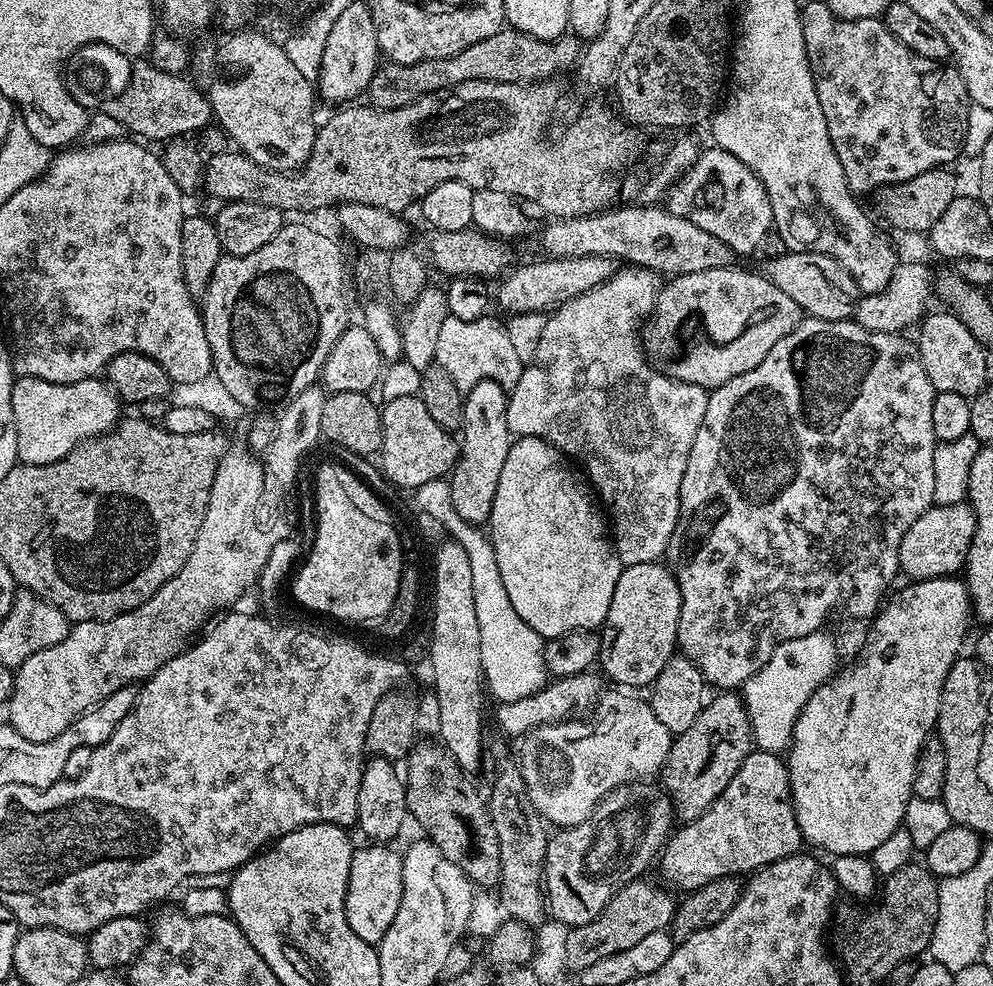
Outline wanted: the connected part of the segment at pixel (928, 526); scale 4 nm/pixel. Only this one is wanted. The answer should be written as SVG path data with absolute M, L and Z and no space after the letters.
M967 503L927 508L902 538L900 572L908 575L907 579L912 582L955 577L966 562L975 529L976 519Z

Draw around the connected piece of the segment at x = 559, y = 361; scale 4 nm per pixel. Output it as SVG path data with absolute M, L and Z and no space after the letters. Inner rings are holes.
M625 269L622 272L617 271L605 284L598 285L594 290L586 290L582 294L578 294L578 298L560 305L547 317L536 359L525 367L516 388L510 392L508 425L513 437L542 436L548 443L560 449L565 456L582 465L599 503L606 509L606 516L610 521L610 532L614 537L614 547L620 563L627 566L630 564L651 564L659 561L668 551L670 534L674 534L674 526L678 522L682 474L686 474L686 458L690 458L690 446L694 446L694 434L698 434L698 430L702 426L702 418L706 414L708 392L702 386L694 386L681 380L672 380L669 376L663 376L648 363L642 349L641 339L638 337L638 329L645 316L655 307L658 276L657 273L649 272L647 269Z

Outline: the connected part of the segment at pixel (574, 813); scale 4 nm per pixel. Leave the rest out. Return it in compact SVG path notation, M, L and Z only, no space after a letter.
M608 690L601 691L598 699L595 701L594 707L591 709L591 712L593 712L592 717L590 717L589 720L567 718L556 724L542 724L537 728L530 729L530 731L528 731L519 741L520 754L518 753L518 763L520 765L522 778L525 780L527 803L531 805L531 807L535 809L549 825L556 824L555 826L559 826L560 828L576 827L576 825L583 822L583 820L587 820L591 812L595 810L597 804L599 804L608 793L614 791L618 786L630 784L636 781L647 781L649 778L655 777L652 775L654 775L655 772L657 775L657 773L659 773L664 767L666 758L670 754L670 746L674 739L673 733L668 732L666 726L662 726L662 722L658 722L658 718L654 718L654 710L647 699L639 700L639 698L636 697L639 695L629 694L624 690L612 691L616 692L608 692Z

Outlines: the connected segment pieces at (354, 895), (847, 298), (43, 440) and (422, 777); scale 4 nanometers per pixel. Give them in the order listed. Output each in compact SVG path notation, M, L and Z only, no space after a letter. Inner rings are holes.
M372 842L369 848L357 847L352 854L352 865L350 866L350 878L348 889L344 895L344 909L350 930L358 934L367 944L376 946L386 930L390 930L390 922L394 922L394 914L398 914L398 902L402 902L402 866L404 861L399 851L395 852L392 846L385 846L380 842Z
M789 252L781 257L765 259L762 274L782 294L790 294L801 313L814 320L846 320L855 313L856 302L862 293L854 278L834 258L821 252Z
M20 376L12 386L16 427L16 459L22 464L49 464L66 458L83 440L91 440L115 427L121 419L121 401L103 379L59 384Z
M417 742L406 757L408 773L403 773L404 793L406 794L406 806L409 817L420 823L420 828L425 837L431 840L434 846L454 866L458 866L467 874L473 885L484 888L495 889L499 882L499 844L498 834L495 832L494 822L491 820L485 797L480 797L478 789L472 785L473 777L458 766L458 762L453 758L451 752L440 742Z

